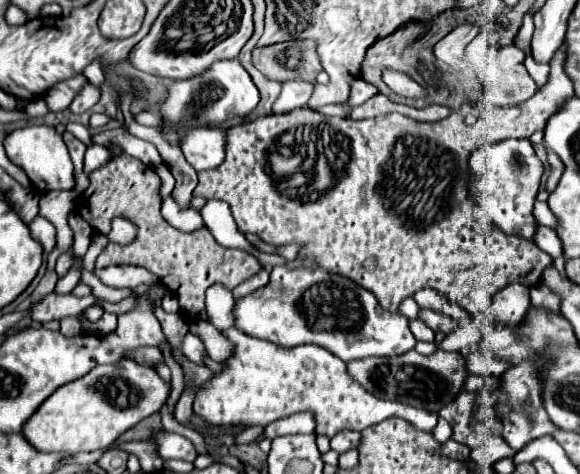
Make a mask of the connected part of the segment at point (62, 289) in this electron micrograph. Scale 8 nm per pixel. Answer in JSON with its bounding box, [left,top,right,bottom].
[54,268,81,294]

